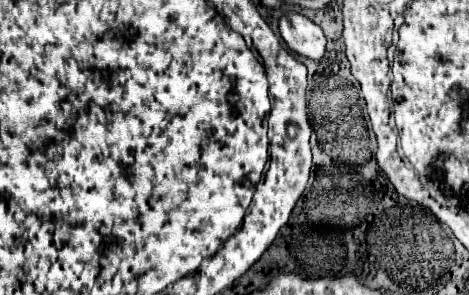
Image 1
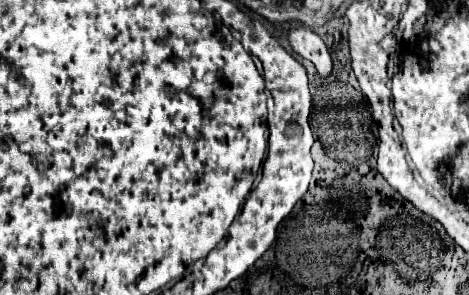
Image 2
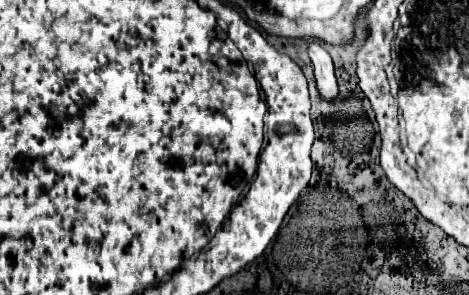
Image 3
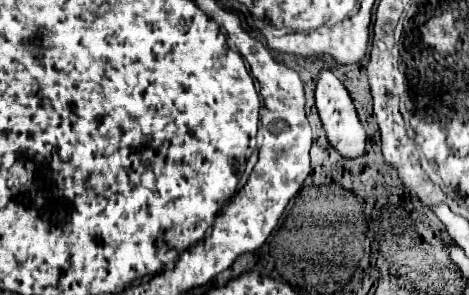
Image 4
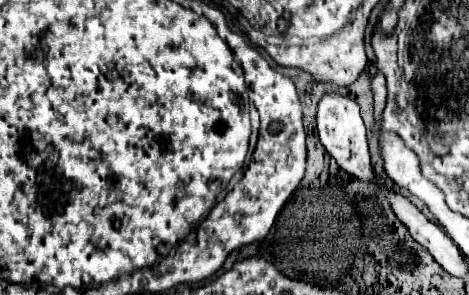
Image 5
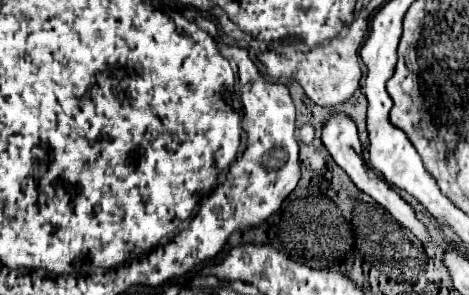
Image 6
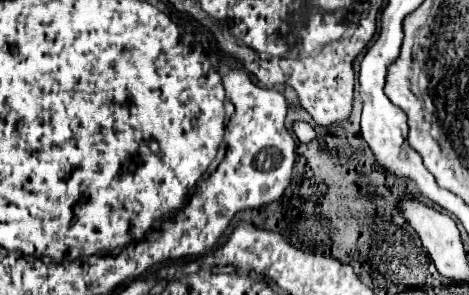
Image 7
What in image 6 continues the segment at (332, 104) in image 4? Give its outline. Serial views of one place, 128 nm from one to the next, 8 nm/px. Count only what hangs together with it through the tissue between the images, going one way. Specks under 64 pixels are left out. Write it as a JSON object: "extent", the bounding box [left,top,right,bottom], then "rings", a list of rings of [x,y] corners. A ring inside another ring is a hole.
{"extent":[322,114,428,240],"rings":[[[334,114],[334,116],[330,118],[330,122],[328,122],[328,124],[324,126],[324,130],[322,130],[322,142],[324,142],[324,146],[328,148],[328,152],[330,152],[330,156],[334,158],[334,162],[352,178],[352,182],[354,182],[364,194],[372,196],[372,198],[374,198],[382,208],[386,208],[402,226],[410,228],[418,240],[428,240],[428,230],[426,230],[424,224],[414,216],[412,206],[410,206],[408,202],[404,202],[404,200],[398,196],[398,192],[392,190],[382,178],[378,178],[370,166],[366,166],[366,162],[364,162],[364,158],[362,158],[362,146],[360,146],[360,140],[358,140],[356,124],[354,124],[348,116]]]}

